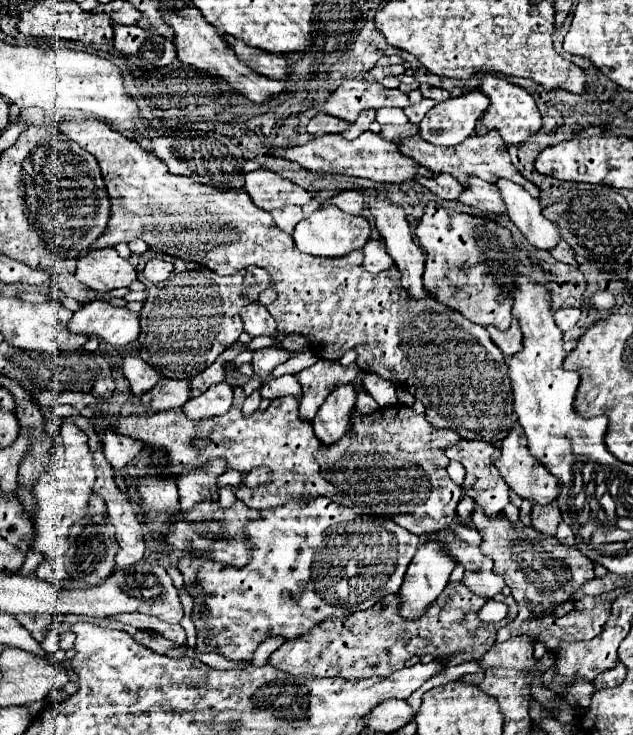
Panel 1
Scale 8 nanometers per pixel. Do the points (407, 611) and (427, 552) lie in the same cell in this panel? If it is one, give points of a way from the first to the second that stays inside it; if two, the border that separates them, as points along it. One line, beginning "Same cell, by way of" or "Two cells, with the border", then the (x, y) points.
Same cell, by way of (419, 582)

